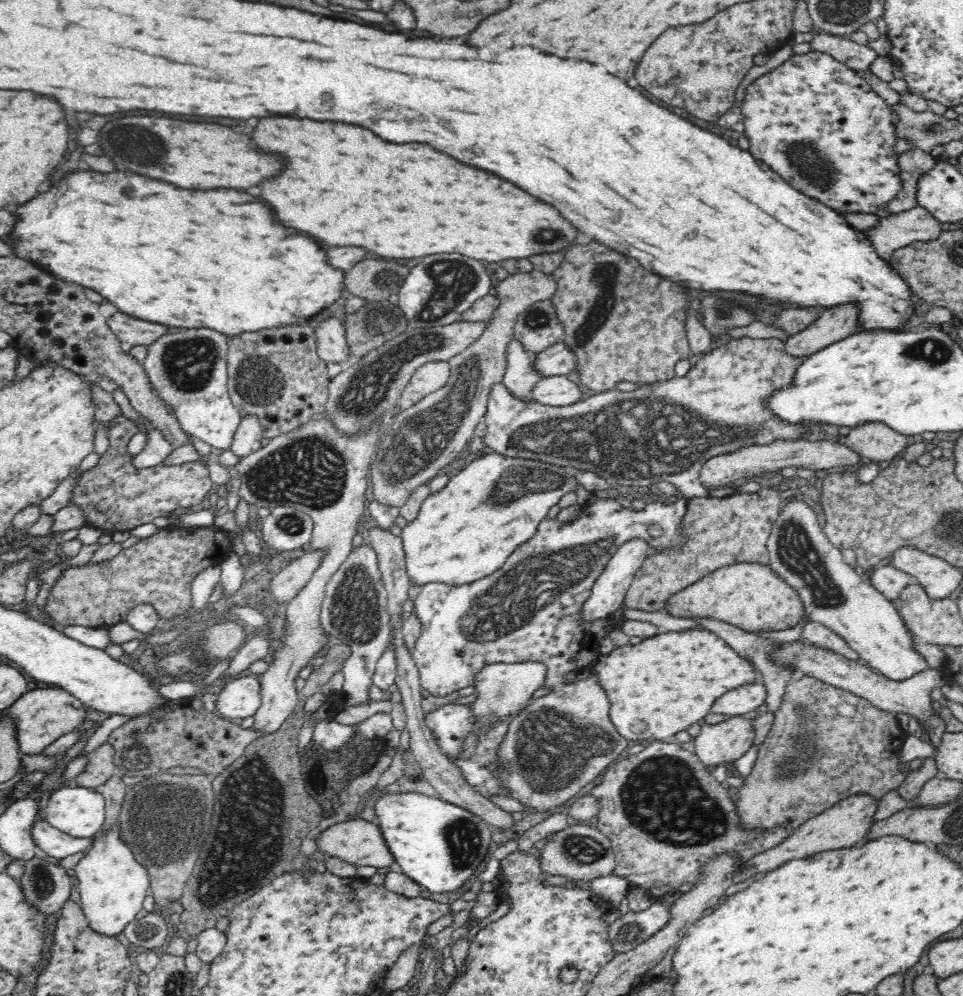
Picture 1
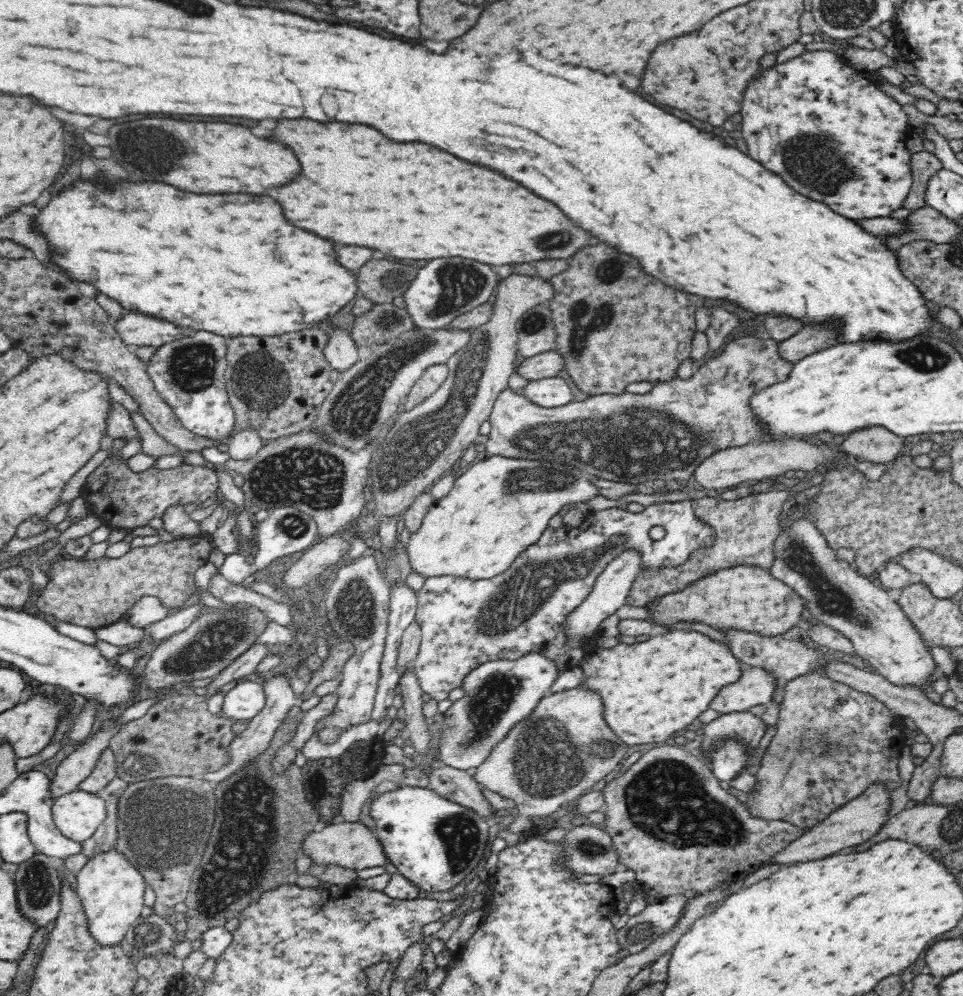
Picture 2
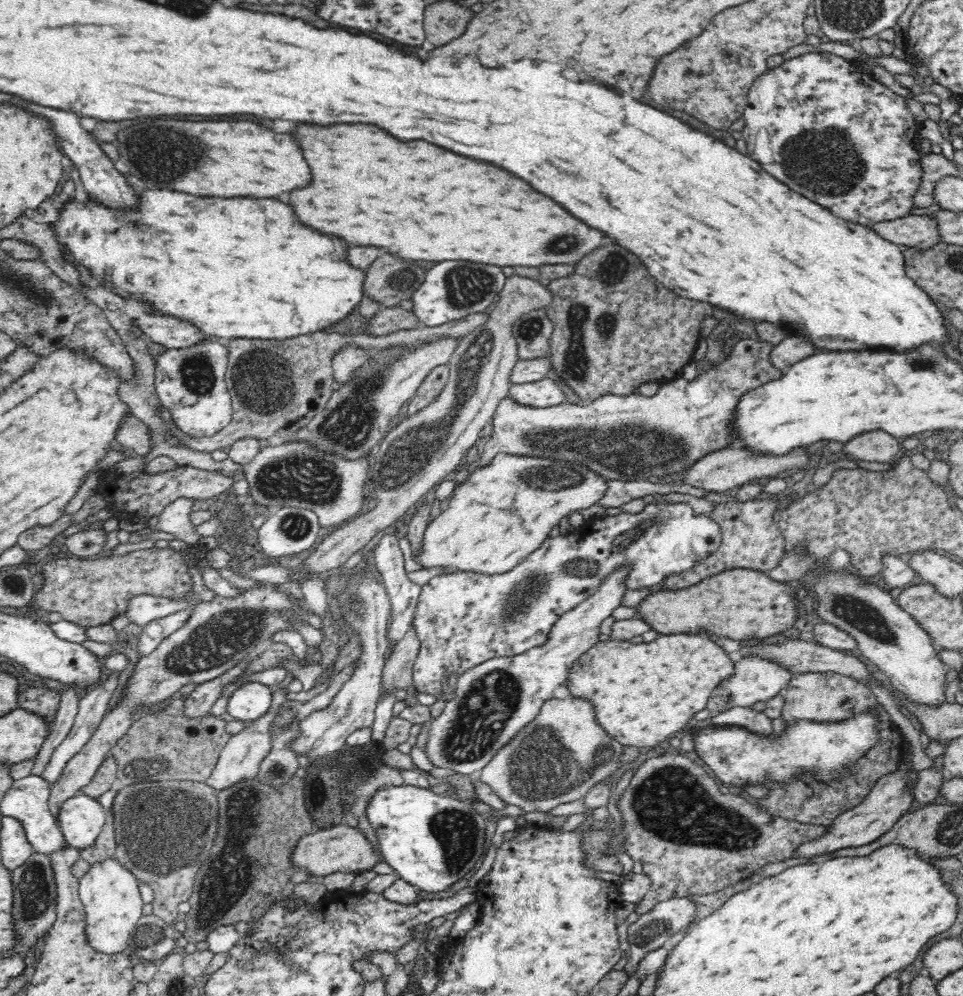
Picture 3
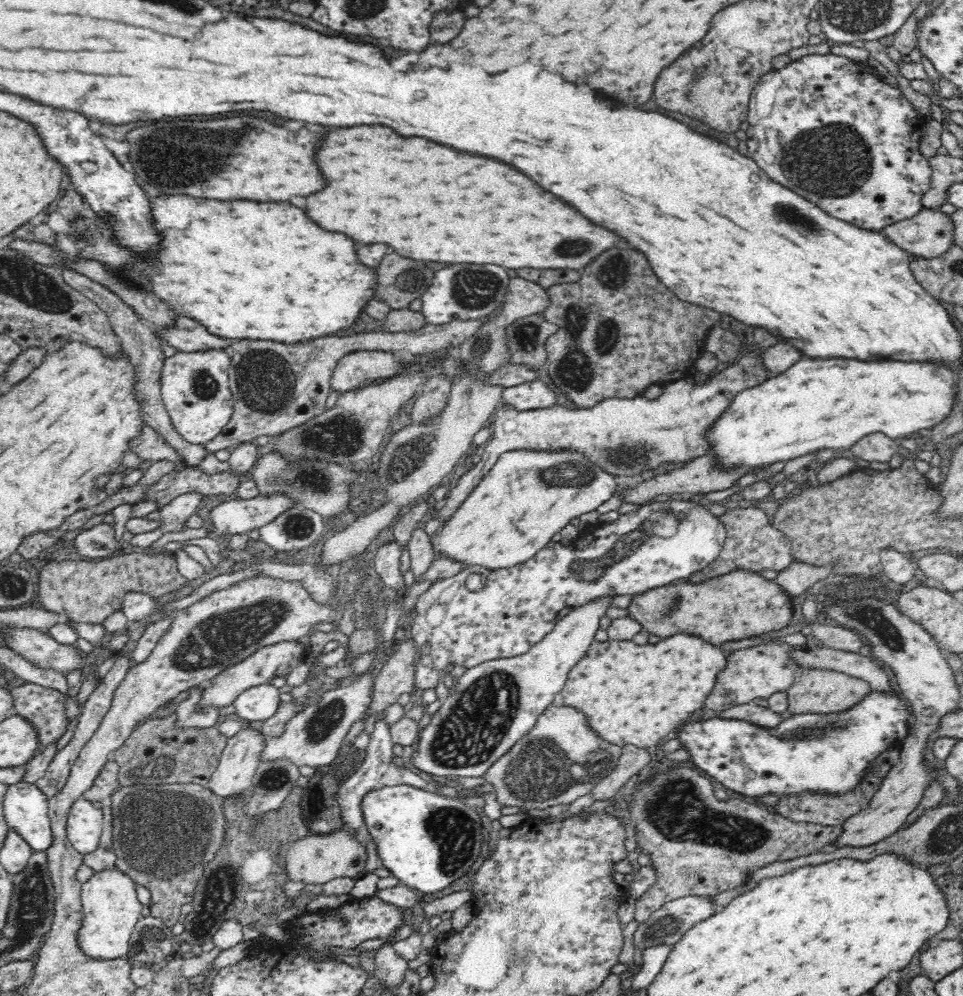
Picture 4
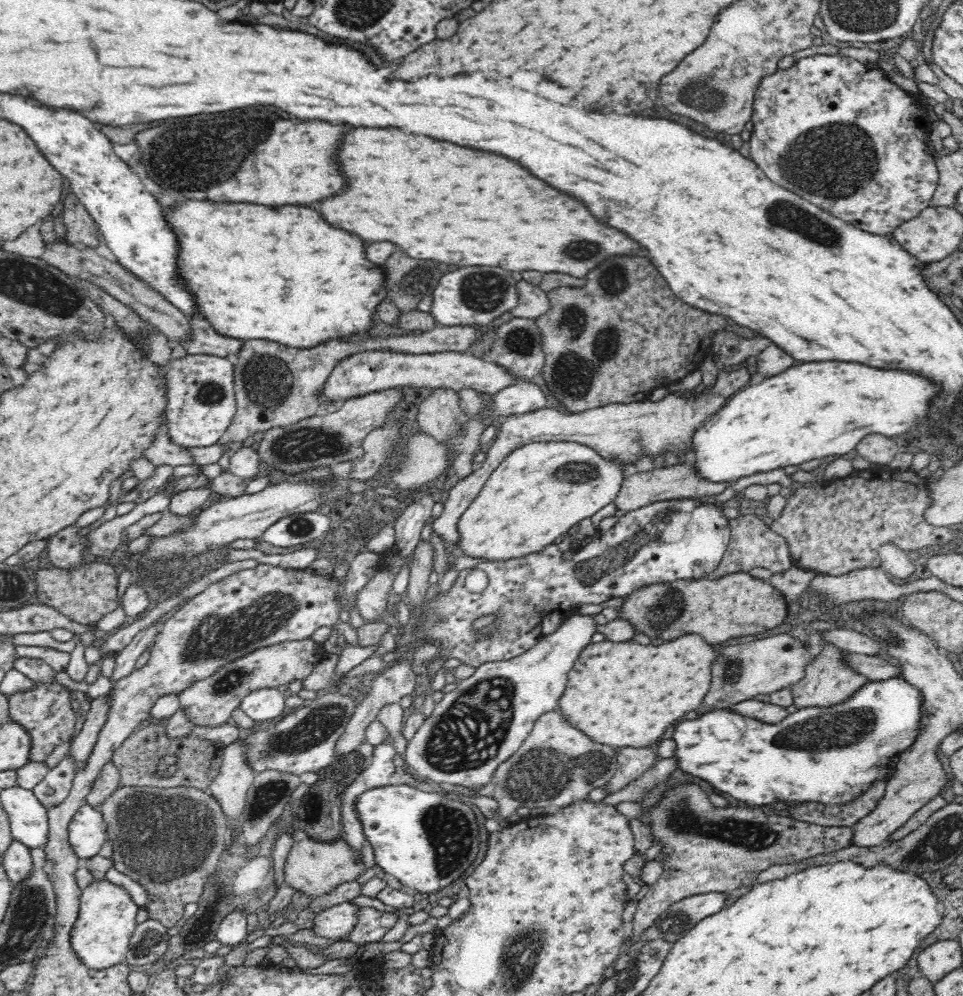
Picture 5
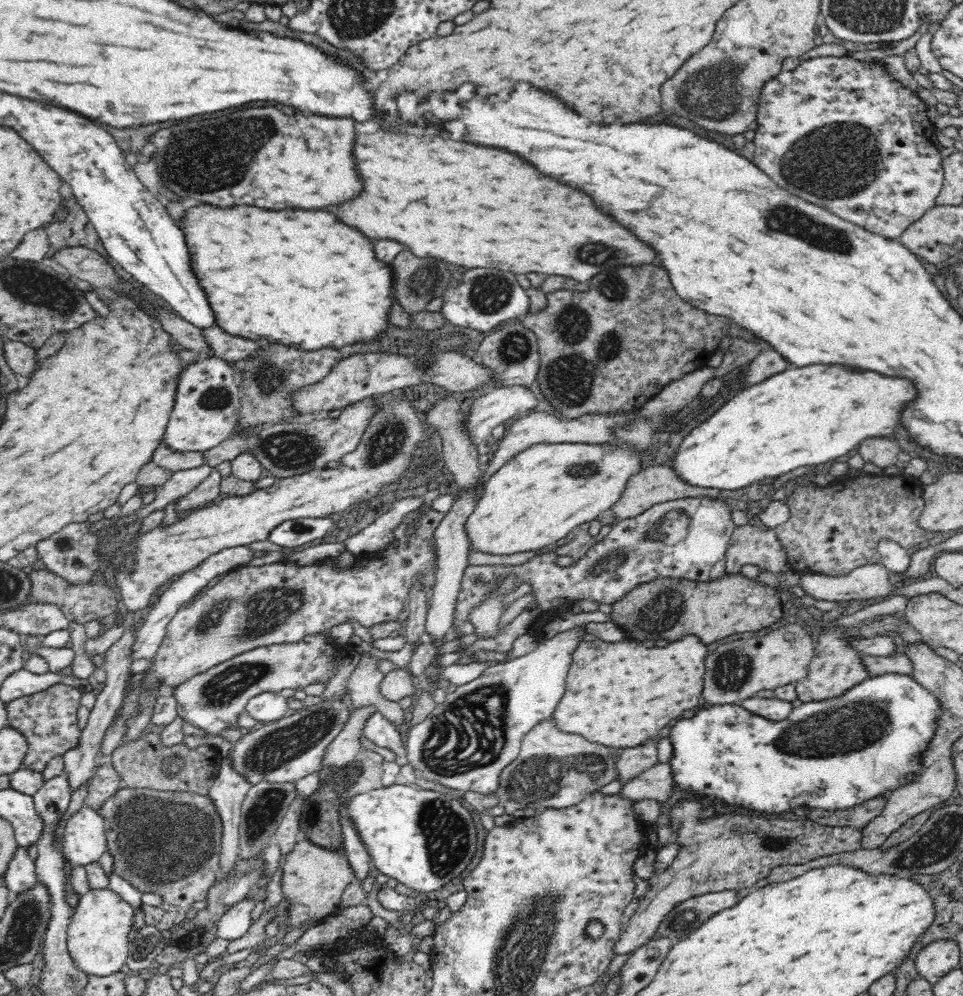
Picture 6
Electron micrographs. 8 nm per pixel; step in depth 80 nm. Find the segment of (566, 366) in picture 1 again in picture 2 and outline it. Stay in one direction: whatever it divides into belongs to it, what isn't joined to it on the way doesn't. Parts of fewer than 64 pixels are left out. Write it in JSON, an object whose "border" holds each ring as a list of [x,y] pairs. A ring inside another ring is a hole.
{"border":[[[550,351],[522,360],[516,365],[515,372],[522,379],[532,382],[557,377],[561,370],[563,370],[561,355],[558,352]]]}

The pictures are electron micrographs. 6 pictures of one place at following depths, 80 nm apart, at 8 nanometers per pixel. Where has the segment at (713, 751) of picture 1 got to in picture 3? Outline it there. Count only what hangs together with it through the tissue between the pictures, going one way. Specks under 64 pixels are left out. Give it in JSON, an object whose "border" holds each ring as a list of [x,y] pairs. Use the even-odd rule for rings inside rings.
{"border":[[[750,706],[730,708],[724,714],[712,718],[712,724],[718,726],[743,726],[750,732],[768,736],[773,732],[772,718],[768,718],[764,711],[756,711]]]}

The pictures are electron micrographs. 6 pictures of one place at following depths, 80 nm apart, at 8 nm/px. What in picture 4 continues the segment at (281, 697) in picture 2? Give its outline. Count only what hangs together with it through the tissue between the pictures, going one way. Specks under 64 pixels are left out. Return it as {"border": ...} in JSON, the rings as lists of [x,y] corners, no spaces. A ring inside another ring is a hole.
{"border":[[[245,725],[239,733],[227,740],[219,758],[218,767],[209,780],[209,789],[218,796],[226,799],[237,799],[250,790],[254,775],[257,773],[258,756],[264,750],[264,725]]]}

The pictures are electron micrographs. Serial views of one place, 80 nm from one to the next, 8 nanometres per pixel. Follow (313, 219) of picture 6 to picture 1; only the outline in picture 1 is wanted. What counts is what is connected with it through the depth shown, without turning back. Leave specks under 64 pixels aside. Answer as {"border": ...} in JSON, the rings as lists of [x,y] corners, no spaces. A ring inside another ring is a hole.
{"border":[[[74,172],[52,186],[48,192],[32,198],[28,204],[20,206],[16,214],[20,222],[14,228],[14,240],[8,240],[15,246],[15,255],[29,258],[36,264],[51,272],[66,282],[74,282],[86,288],[92,288],[110,303],[115,304],[120,312],[158,324],[164,324],[175,330],[212,329],[225,334],[228,338],[245,332],[258,332],[264,328],[280,328],[280,326],[296,326],[304,324],[322,312],[326,306],[334,304],[344,292],[344,272],[334,270],[326,262],[326,248],[322,248],[312,236],[304,236],[298,230],[284,228],[278,218],[274,218],[272,208],[266,202],[246,202],[252,196],[234,194],[232,190],[228,196],[230,200],[222,200],[226,190],[182,190],[178,186],[170,186],[168,182],[158,182],[150,178],[142,178],[132,172],[112,172],[112,174],[98,174],[98,172]]]}

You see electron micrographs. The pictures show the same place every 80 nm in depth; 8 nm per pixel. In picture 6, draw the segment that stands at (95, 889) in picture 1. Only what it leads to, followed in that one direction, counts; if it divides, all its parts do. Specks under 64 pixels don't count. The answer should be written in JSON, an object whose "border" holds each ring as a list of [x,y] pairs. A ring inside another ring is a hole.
{"border":[[[89,890],[77,902],[67,930],[67,949],[73,964],[87,976],[106,978],[126,971],[128,934],[133,930],[134,910],[112,890]]]}

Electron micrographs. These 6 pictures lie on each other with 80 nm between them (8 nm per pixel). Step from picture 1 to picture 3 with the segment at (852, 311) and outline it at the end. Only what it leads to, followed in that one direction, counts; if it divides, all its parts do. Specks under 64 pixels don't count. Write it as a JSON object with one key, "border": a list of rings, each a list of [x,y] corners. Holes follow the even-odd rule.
{"border":[[[791,335],[784,338],[777,346],[772,347],[770,363],[777,370],[785,372],[790,365],[800,362],[810,354],[816,354],[816,350],[812,348],[811,344],[808,344],[804,337]]]}

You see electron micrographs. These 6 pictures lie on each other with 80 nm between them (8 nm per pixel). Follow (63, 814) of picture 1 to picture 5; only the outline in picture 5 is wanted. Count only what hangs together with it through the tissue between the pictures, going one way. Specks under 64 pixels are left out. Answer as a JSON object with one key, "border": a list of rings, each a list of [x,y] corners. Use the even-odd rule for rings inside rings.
{"border":[[[84,803],[72,817],[68,826],[68,839],[79,860],[98,856],[107,840],[103,814],[98,808]]]}

